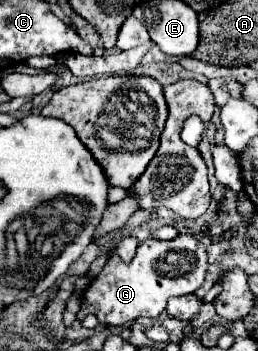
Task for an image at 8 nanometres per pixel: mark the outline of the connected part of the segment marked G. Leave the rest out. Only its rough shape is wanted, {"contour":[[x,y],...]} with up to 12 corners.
{"contour":[[197,236],[147,238],[111,256],[81,296],[83,320],[159,316],[205,280]]}

